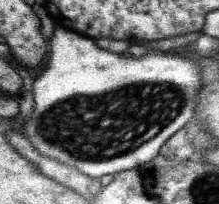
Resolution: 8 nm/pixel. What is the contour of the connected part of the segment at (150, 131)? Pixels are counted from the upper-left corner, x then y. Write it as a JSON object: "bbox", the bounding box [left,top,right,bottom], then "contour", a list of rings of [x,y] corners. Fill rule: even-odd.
{"bbox":[22,27,203,179],"contour":[[[55,27],[49,44],[50,57],[33,80],[35,107],[22,128],[23,135],[40,154],[100,179],[150,162],[158,156],[162,145],[193,119],[203,78],[199,66],[190,57],[152,49],[146,56],[126,58],[122,53],[97,47],[93,38],[62,27]]]}

